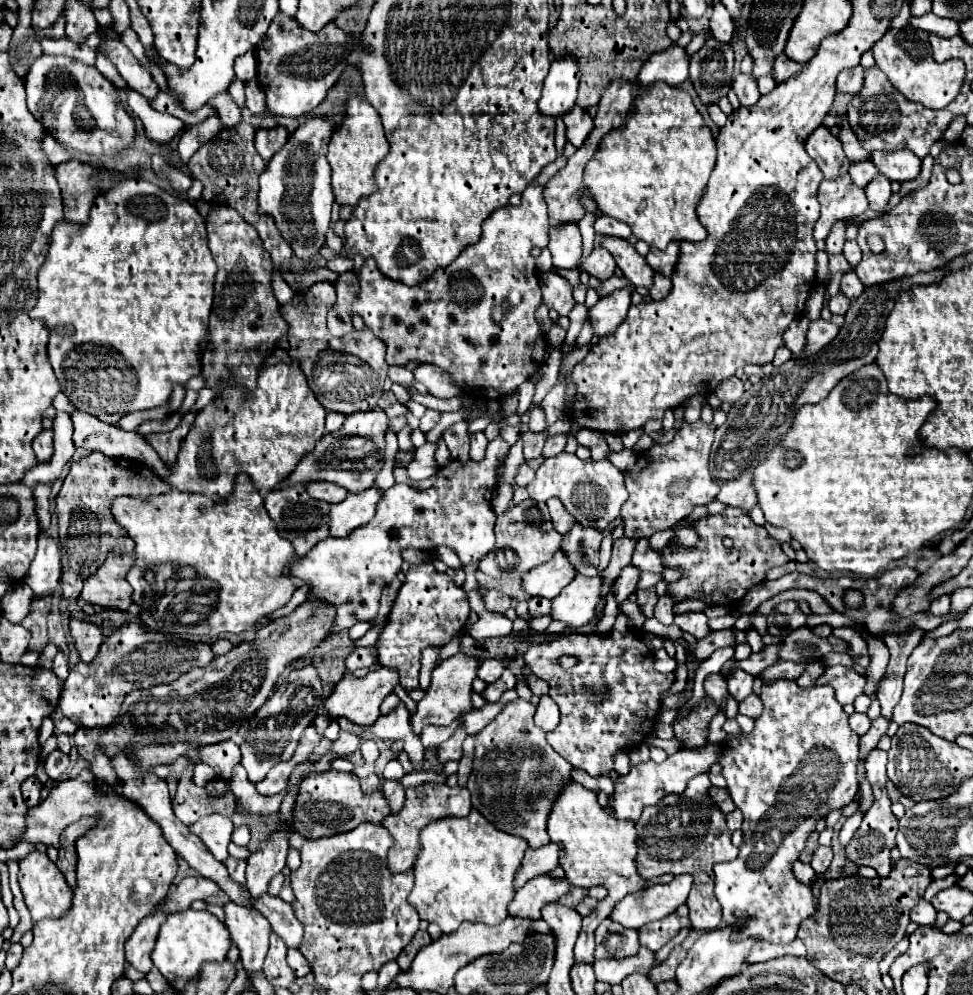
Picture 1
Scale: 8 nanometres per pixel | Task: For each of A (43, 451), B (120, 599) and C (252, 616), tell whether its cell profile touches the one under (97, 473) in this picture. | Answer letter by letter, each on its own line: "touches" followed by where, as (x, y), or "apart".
A: apart
B: touches (100, 566)
C: touches (121, 527)

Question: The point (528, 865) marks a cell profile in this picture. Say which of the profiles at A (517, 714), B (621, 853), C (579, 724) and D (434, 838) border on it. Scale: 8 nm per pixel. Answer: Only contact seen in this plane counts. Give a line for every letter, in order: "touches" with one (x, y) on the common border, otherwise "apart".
A: touches (538, 848)
B: touches (559, 850)
C: apart
D: touches (518, 868)

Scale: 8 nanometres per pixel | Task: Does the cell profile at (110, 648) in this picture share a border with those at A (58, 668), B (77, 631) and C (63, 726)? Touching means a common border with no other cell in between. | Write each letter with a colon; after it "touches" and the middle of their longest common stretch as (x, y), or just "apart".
A: touches (68, 675)
B: touches (96, 653)
C: touches (68, 717)

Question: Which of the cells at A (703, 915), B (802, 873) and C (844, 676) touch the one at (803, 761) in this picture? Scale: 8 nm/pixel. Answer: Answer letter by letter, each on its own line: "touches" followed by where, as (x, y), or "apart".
A: touches (713, 884)
B: touches (795, 876)
C: touches (833, 691)

